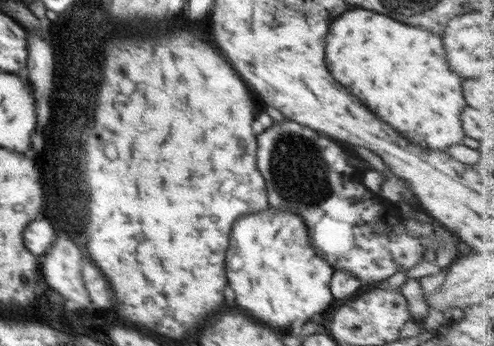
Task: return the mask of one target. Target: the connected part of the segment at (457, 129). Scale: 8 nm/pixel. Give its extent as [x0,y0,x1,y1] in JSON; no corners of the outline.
[326,7,468,150]

